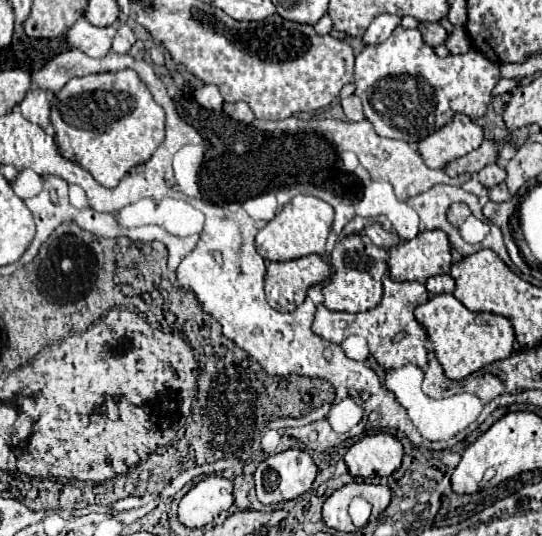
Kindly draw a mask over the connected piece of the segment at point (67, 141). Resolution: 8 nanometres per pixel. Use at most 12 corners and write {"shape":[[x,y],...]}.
{"shape":[[131,69],[67,81],[61,155],[115,187],[165,137]]}

